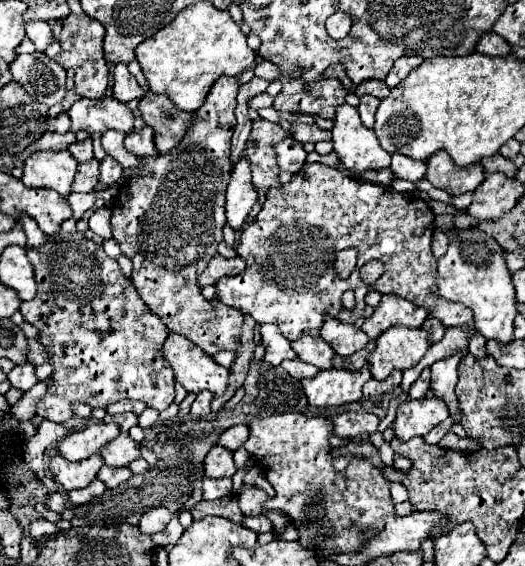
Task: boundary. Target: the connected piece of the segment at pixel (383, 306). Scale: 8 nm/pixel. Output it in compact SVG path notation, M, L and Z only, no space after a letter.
M387 294L381 298L379 306L375 308L373 316L367 318L361 326L361 330L369 338L377 338L391 326L409 326L409 328L419 328L427 318L427 310L421 306L415 306L413 302Z

